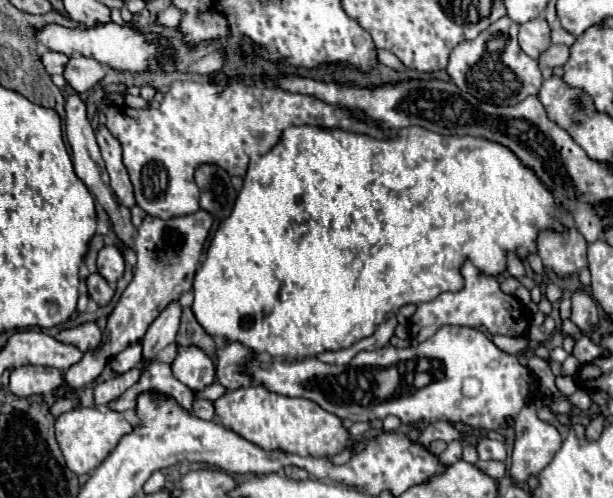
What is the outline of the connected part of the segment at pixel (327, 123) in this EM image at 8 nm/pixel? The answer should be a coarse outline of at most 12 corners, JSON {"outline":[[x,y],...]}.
{"outline":[[172,82],[160,108],[106,106],[136,204],[198,212],[194,170],[310,124],[376,124],[280,88]]}

